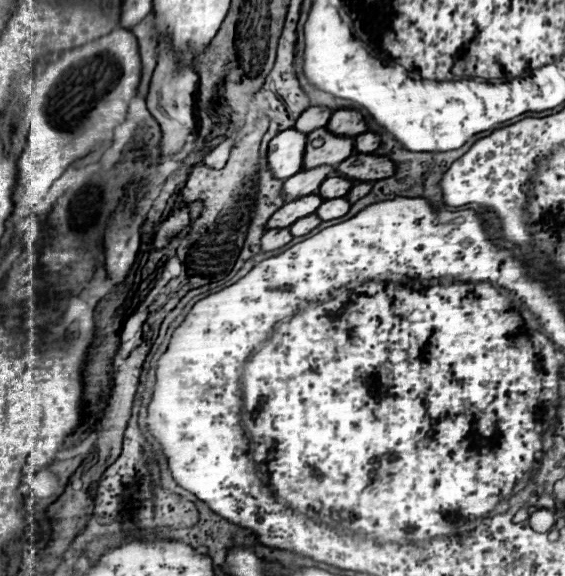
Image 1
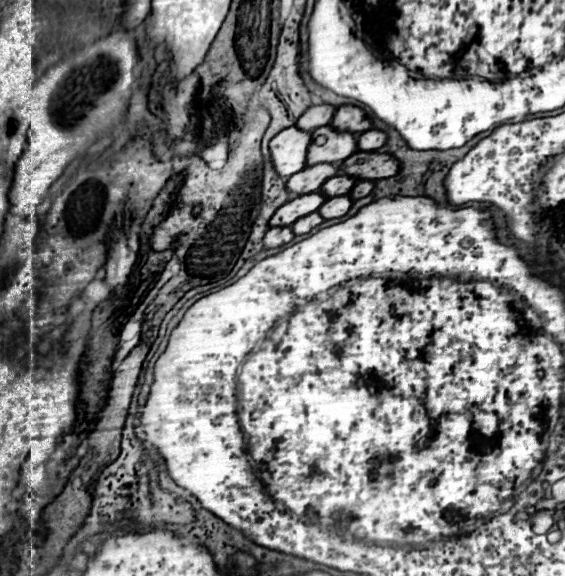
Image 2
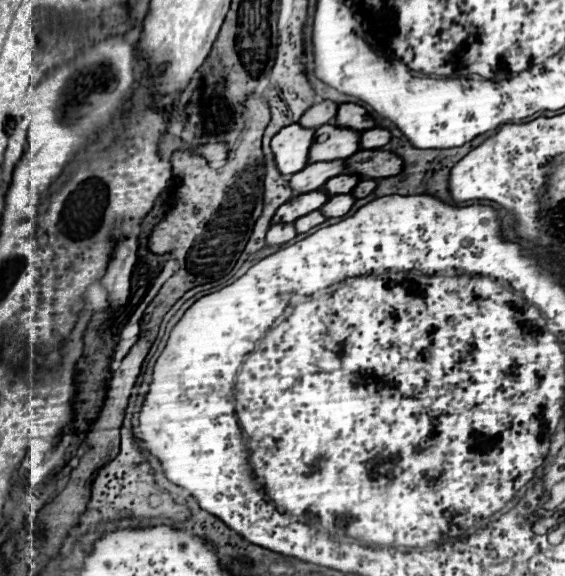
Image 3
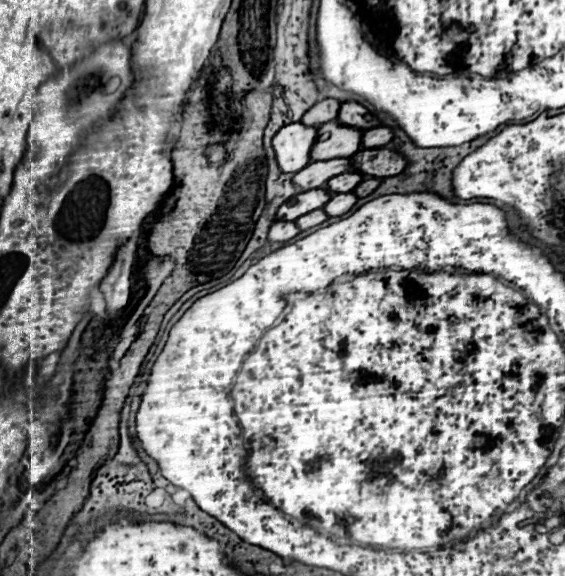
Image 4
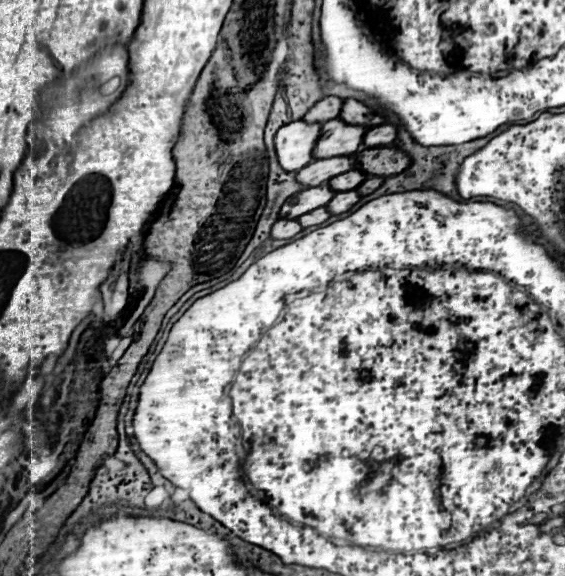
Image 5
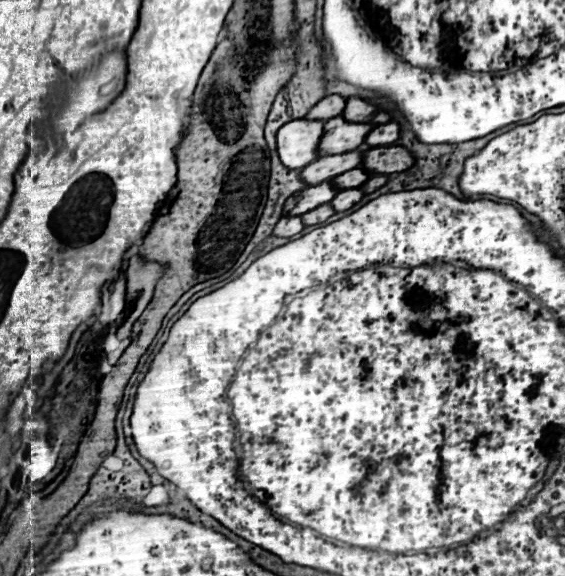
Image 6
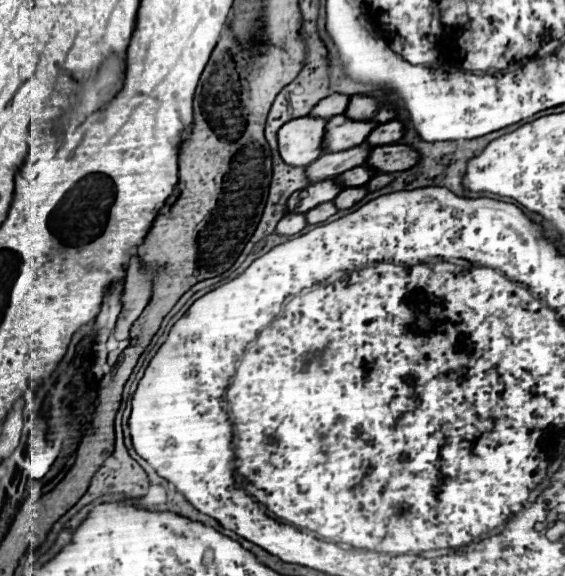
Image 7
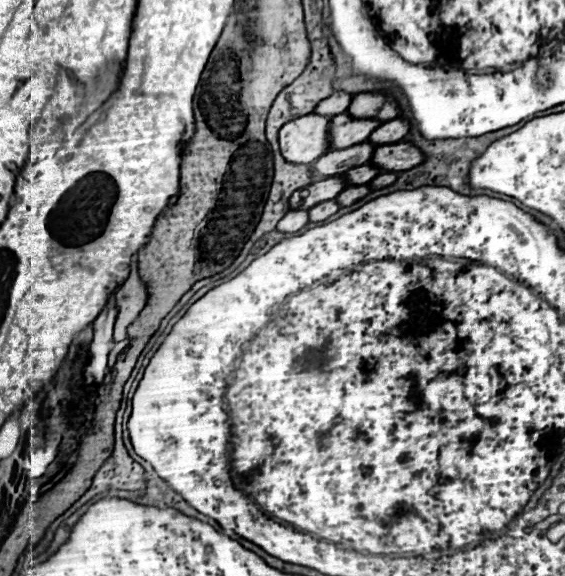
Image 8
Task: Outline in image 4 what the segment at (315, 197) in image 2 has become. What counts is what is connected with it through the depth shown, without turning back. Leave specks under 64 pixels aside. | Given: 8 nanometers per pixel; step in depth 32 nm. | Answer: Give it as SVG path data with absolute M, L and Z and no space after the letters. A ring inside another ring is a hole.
M316 188L312 192L302 192L298 196L292 196L286 204L280 206L278 214L276 214L276 222L280 220L288 220L288 222L294 222L296 218L312 212L312 210L318 210L318 208L324 208L324 204L332 198L330 192L324 192L326 188Z

